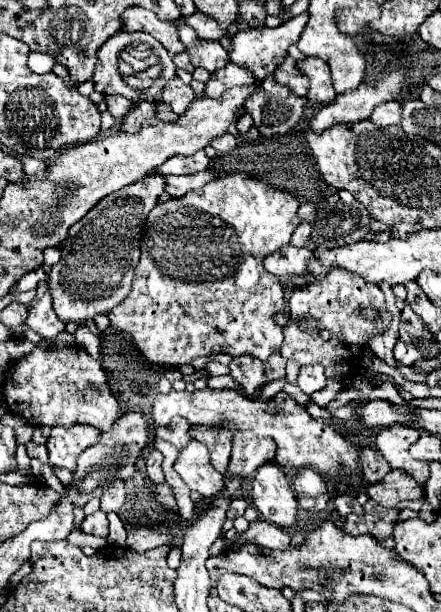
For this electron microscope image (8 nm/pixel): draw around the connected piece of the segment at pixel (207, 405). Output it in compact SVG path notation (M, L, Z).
M198 389L198 391L170 391L166 395L158 395L152 405L152 421L154 425L166 425L174 415L184 417L190 425L228 425L230 421L238 431L252 431L262 437L272 437L278 445L276 461L284 469L316 469L328 475L332 481L340 481L340 477L350 485L358 487L362 477L352 475L352 469L360 467L360 449L354 447L348 439L344 439L338 431L326 425L322 419L310 417L288 393L278 393L272 401L254 401L242 397L232 389Z

